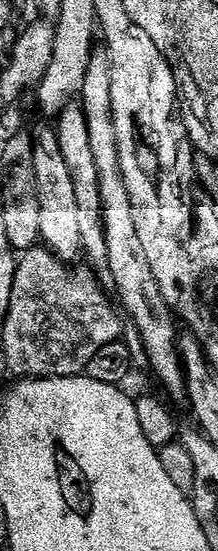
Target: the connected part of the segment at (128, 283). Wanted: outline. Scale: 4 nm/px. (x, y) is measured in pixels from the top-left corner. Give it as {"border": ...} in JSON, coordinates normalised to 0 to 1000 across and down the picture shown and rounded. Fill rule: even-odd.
{"border":[[[427,98],[404,131],[376,147],[358,172],[376,181],[394,227],[413,234],[413,270],[431,276],[431,294],[450,299],[450,343],[468,347],[468,387],[486,408],[486,445],[505,465],[509,515],[532,521],[528,541],[550,541],[546,555],[564,570],[592,572],[601,592],[633,597],[651,623],[679,642],[679,666],[716,679],[725,693],[752,701],[757,719],[839,726],[862,701],[844,682],[844,653],[826,642],[826,615],[807,608],[817,581],[743,539],[725,510],[688,488],[679,468],[633,432],[615,408],[615,379],[596,372],[596,350],[578,350],[578,328],[560,321],[560,299],[541,292],[541,256],[523,249],[523,212],[505,176],[505,132],[514,120],[491,98]]]}

